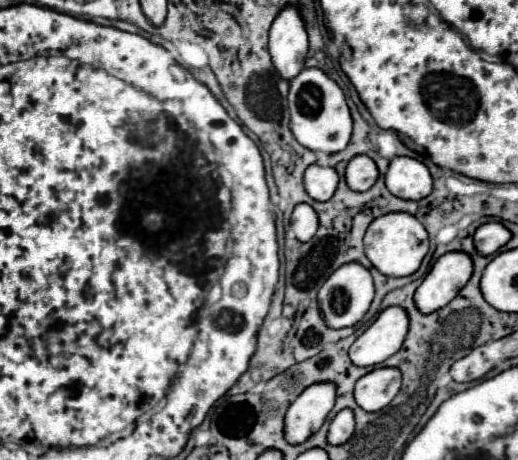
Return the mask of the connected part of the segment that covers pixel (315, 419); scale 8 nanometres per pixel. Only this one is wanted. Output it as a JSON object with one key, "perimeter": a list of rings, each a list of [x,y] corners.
{"perimeter":[[[331,381],[309,385],[285,415],[285,439],[289,443],[303,443],[309,435],[319,431],[335,405],[335,397],[337,385]]]}

